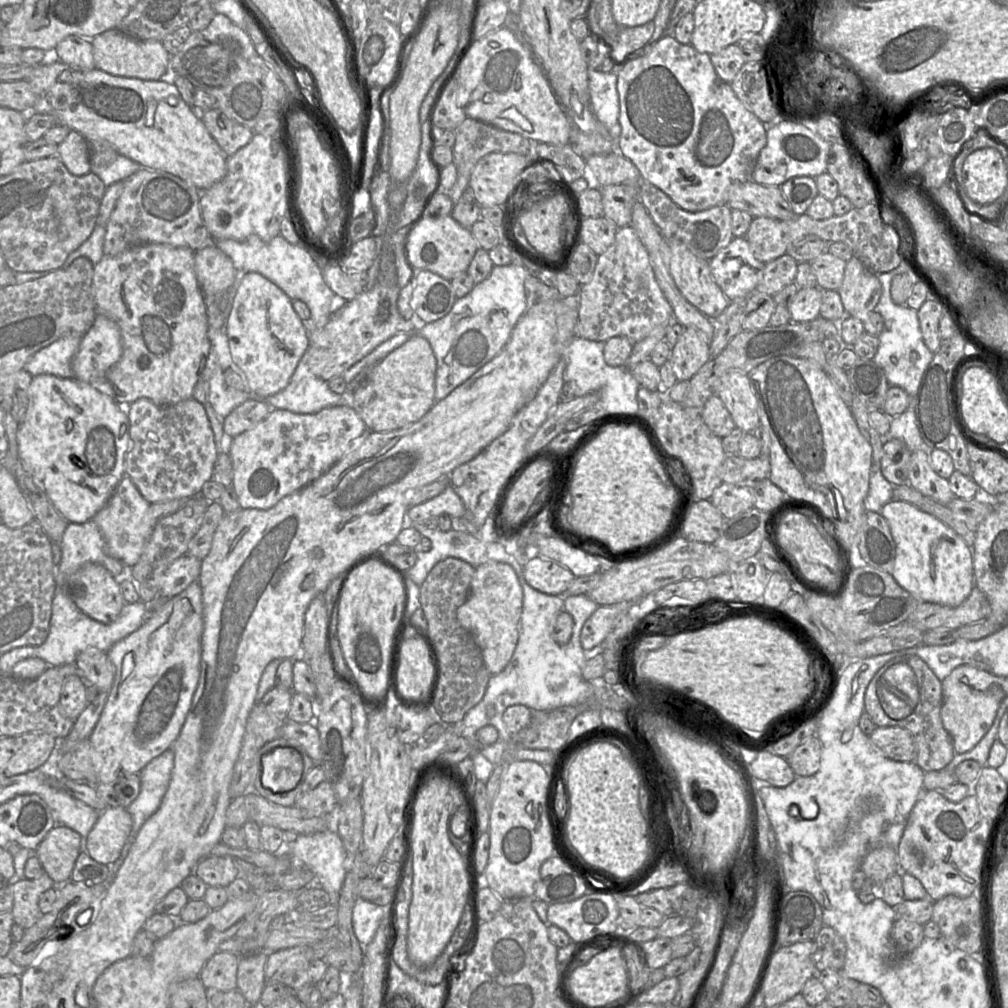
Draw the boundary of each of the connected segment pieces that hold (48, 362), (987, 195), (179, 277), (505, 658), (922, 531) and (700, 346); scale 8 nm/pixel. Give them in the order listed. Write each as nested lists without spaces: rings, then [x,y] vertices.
[[[67,335],[36,352],[24,369],[32,376],[51,374],[60,378],[73,378],[73,357],[78,351],[82,336]]]
[[[979,146],[968,153],[952,177],[963,196],[967,195],[974,203],[990,205],[1006,187],[1007,167],[1000,151]]]
[[[151,243],[127,249],[115,256],[103,255],[102,259],[93,265],[92,290],[97,312],[114,320],[121,333],[122,355],[107,372],[106,379],[114,391],[114,399],[117,403],[132,402],[139,398],[148,398],[158,406],[169,406],[193,398],[193,389],[204,369],[206,358],[211,349],[211,341],[208,335],[207,309],[204,295],[199,287],[194,270],[195,252],[188,247],[174,247],[167,244]]]
[[[488,561],[475,568],[470,593],[458,609],[457,618],[474,636],[491,675],[499,674],[513,656],[520,634],[522,608],[523,589],[511,565],[500,561]]]
[[[890,500],[880,514],[887,521],[895,543],[891,575],[907,592],[922,602],[956,607],[974,587],[972,549],[950,527],[916,506]]]
[[[685,328],[671,347],[670,360],[677,381],[689,381],[710,358],[709,341],[693,329]]]

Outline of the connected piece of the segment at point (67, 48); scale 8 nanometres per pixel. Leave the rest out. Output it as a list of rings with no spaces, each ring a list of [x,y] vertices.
[[[68,36],[55,47],[58,58],[63,63],[80,70],[95,68],[91,40],[80,36]]]

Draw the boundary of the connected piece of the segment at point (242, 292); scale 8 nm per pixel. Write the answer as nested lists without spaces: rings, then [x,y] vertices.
[[[249,272],[249,273],[239,273],[239,279],[237,280],[237,286],[234,290],[234,295],[232,298],[232,303],[230,309],[228,311],[226,324],[225,324],[225,334],[228,339],[229,349],[231,353],[231,357],[233,363],[238,368],[238,370],[242,373],[247,388],[250,392],[260,396],[261,398],[267,398],[278,392],[282,391],[289,383],[298,363],[300,362],[301,358],[305,354],[306,350],[309,347],[309,338],[307,332],[307,323],[302,321],[300,317],[297,315],[293,308],[292,300],[274,283],[270,280],[265,278],[259,273],[256,272]]]

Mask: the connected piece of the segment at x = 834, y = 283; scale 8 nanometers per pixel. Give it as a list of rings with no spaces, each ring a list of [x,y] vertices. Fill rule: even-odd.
[[[829,251],[811,261],[812,271],[817,278],[817,287],[822,291],[837,291],[843,281],[846,263],[846,260],[833,255]]]

